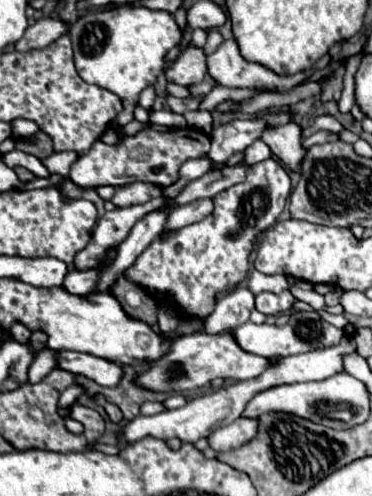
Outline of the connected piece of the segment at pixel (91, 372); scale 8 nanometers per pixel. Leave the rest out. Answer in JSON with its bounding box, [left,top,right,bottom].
[56,351,122,387]

